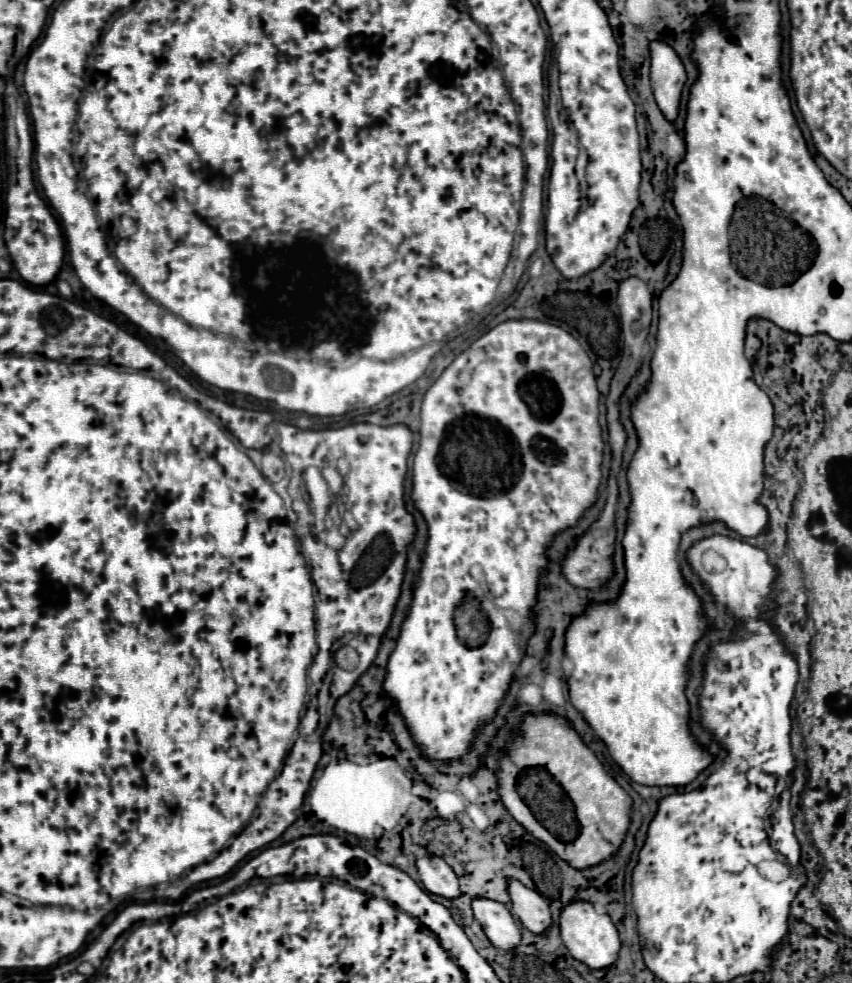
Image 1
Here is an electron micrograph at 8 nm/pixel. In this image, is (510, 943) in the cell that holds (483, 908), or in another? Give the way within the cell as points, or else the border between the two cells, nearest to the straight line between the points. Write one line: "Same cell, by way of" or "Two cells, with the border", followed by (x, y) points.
Same cell, by way of (495, 926)

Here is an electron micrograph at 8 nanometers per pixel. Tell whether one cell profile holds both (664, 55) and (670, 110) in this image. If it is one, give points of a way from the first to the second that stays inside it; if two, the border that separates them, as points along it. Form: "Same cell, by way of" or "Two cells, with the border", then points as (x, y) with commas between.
Same cell, by way of (668, 83)

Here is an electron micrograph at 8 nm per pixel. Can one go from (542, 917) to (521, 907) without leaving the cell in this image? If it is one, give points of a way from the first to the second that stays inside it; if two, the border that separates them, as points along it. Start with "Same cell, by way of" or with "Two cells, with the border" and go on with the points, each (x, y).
Same cell, by way of (531, 910)

